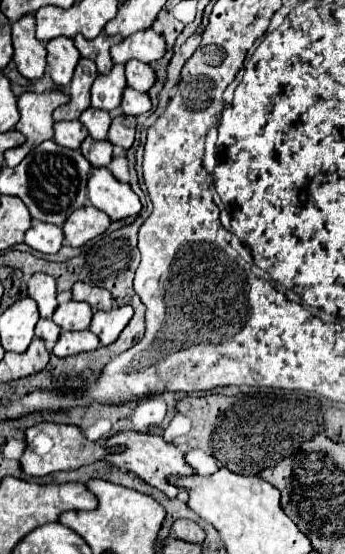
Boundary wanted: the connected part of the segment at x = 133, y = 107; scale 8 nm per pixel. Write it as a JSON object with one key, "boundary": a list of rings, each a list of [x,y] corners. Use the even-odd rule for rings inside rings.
{"boundary":[[[126,87],[120,107],[122,107],[124,115],[134,115],[134,117],[138,117],[138,115],[142,115],[142,113],[148,113],[150,107],[152,107],[152,103],[150,103],[150,97],[148,97],[146,93],[138,93],[138,91]]]}

